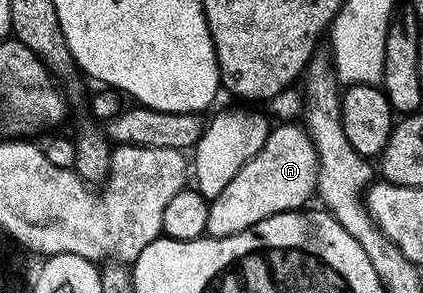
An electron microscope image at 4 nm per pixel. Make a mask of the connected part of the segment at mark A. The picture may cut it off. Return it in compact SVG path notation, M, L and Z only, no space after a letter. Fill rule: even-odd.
M297 123L275 124L265 138L263 149L253 158L249 158L244 165L237 170L233 180L229 182L221 194L209 202L209 222L206 235L210 238L229 238L233 234L241 234L243 230L250 230L270 216L276 216L282 212L294 212L302 209L303 204L310 196L316 195L316 180L318 178L318 155L314 144L307 133Z

